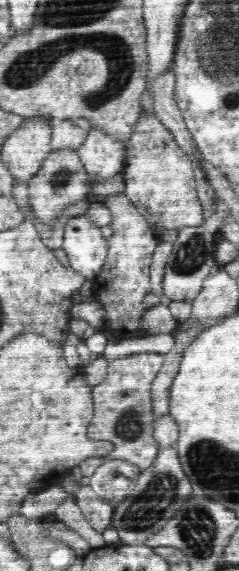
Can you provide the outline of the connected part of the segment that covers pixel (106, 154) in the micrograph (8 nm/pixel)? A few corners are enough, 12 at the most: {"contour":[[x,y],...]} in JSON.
{"contour":[[90,129],[76,152],[91,180],[123,177],[126,150]]}

